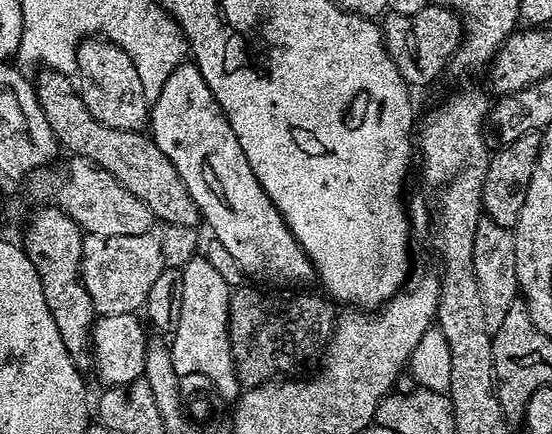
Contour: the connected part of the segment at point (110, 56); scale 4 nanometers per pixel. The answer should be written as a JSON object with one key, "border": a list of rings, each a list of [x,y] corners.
{"border":[[[99,36],[84,39],[76,50],[75,73],[80,74],[80,82],[78,78],[80,98],[86,104],[86,108],[90,108],[90,116],[94,116],[94,120],[117,128],[144,128],[149,125],[150,100],[146,92],[142,92],[142,80],[134,68],[134,60],[130,60],[130,56],[122,52],[122,48]]]}

